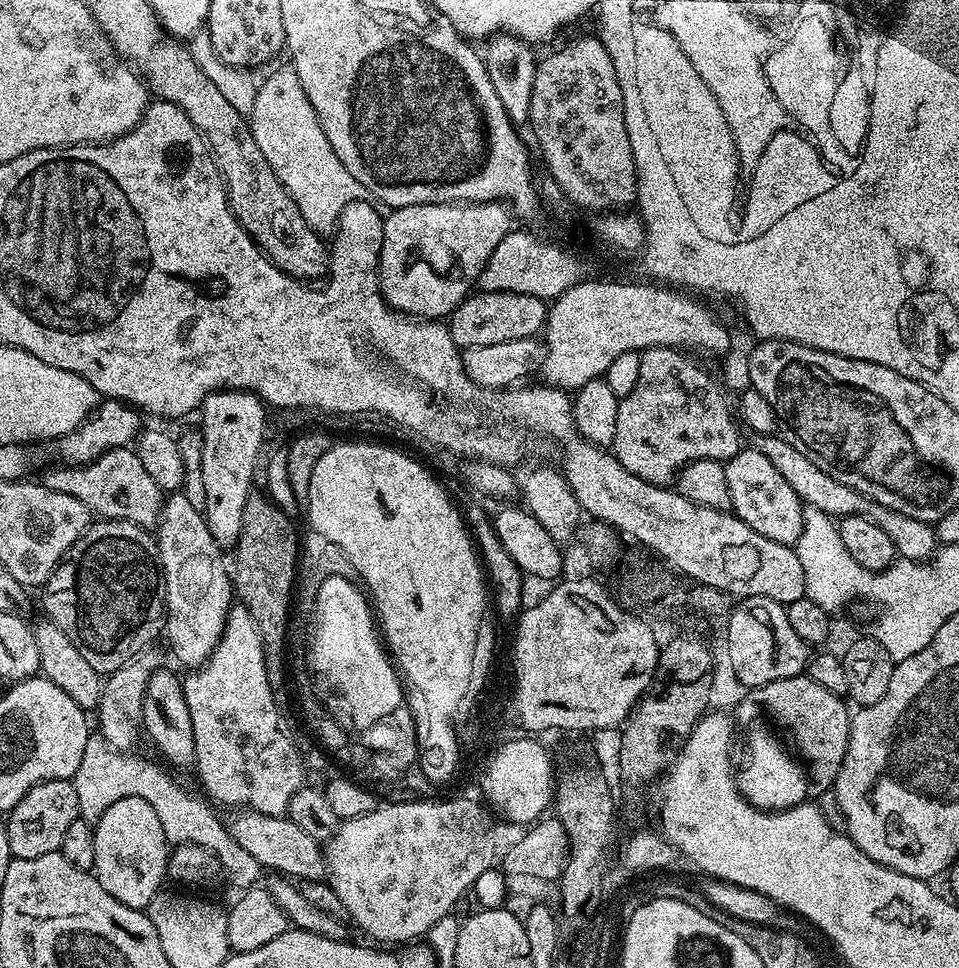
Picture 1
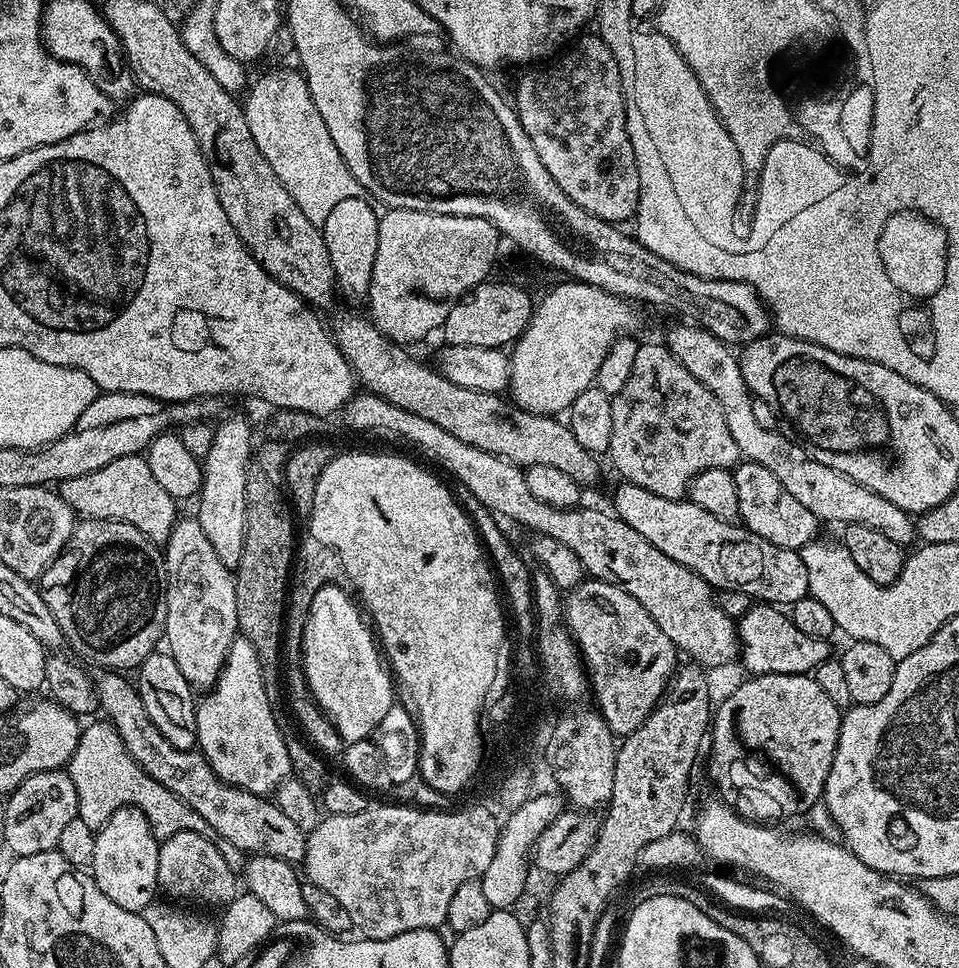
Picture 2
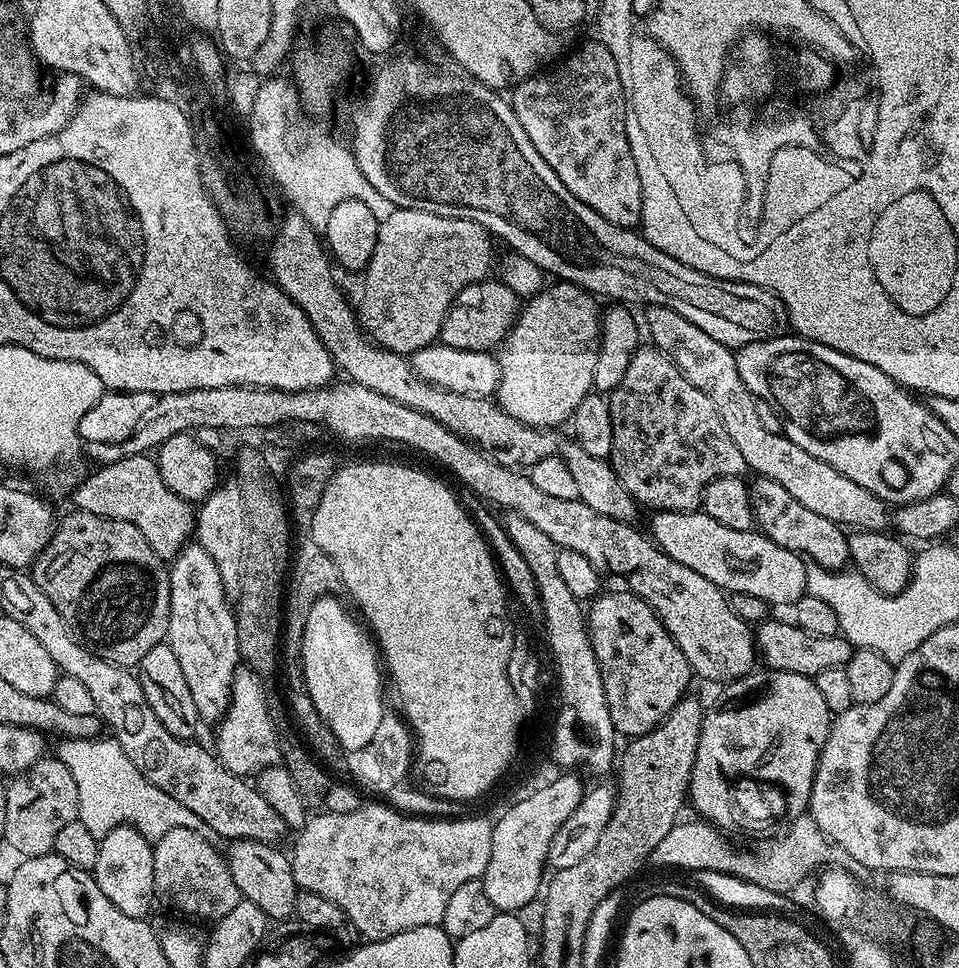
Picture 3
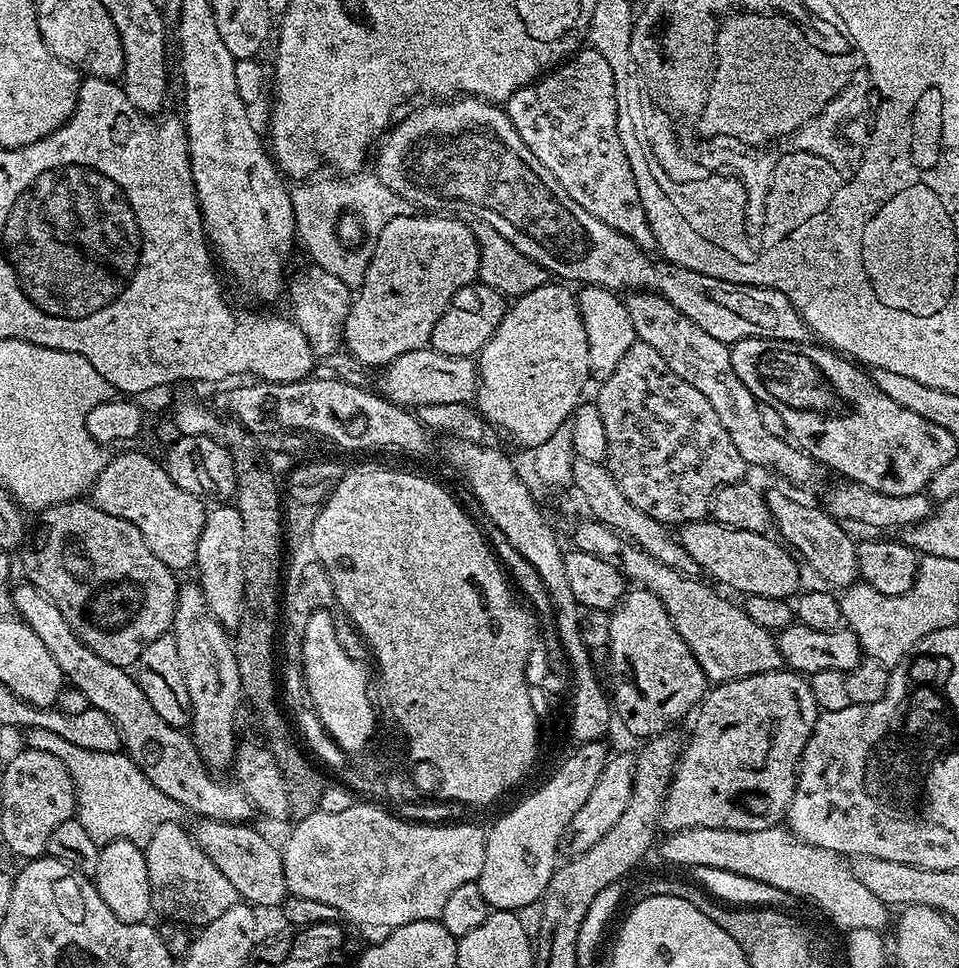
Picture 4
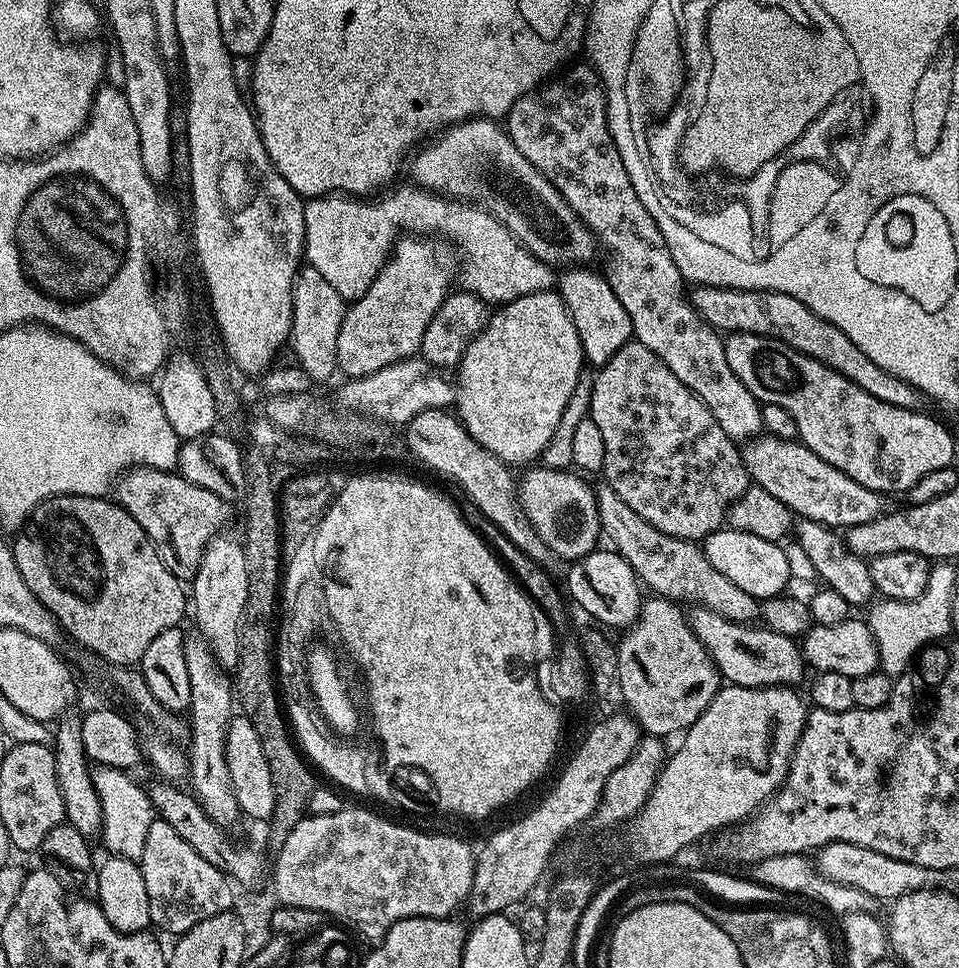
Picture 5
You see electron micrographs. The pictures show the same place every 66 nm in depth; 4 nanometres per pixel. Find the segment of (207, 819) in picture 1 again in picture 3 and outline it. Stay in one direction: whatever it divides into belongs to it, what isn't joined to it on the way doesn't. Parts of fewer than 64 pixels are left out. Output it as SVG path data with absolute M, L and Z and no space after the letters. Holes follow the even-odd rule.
M97 738L94 740L65 740L54 749L54 755L70 770L74 783L78 785L78 810L79 820L90 834L98 841L110 830L128 825L142 834L150 841L158 841L162 834L166 834L175 828L194 830L194 834L209 835L206 822L198 818L191 810L186 810L182 802L170 798L154 786L154 782L146 782L138 771L138 766L126 758L122 746L111 738Z

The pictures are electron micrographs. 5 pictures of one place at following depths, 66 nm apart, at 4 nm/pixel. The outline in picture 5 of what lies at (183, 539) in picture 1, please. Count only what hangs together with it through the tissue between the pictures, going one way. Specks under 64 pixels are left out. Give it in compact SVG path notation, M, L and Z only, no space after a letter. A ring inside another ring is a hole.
M199 634L189 635L184 642L186 650L186 670L190 673L190 703L188 712L192 716L190 720L190 736L192 732L192 745L187 745L188 773L190 779L190 791L195 796L196 801L202 806L202 810L215 824L221 828L231 829L231 824L236 824L242 820L242 813L238 806L238 798L232 789L230 782L230 766L226 766L226 738L228 737L228 723L234 715L234 684L229 673L220 667L212 648L205 642L203 636Z

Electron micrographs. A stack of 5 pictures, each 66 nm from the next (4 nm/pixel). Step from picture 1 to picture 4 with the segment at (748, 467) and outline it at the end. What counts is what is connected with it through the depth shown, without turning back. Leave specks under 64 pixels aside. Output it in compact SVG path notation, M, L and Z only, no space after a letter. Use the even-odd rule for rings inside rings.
M780 488L767 489L764 492L764 500L768 503L775 531L780 531L779 539L805 565L808 563L813 568L811 571L823 578L825 585L843 590L851 588L860 580L857 541L852 540L851 534L844 529L847 527L841 521L836 520L823 507L815 508L812 504L803 504L802 501L787 496Z

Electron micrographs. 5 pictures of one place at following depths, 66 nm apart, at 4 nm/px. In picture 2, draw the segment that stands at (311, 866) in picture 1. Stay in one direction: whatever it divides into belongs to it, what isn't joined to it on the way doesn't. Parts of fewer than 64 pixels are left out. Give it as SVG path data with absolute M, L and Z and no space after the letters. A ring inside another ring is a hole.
M108 670L101 676L104 677L96 680L96 693L100 699L99 711L108 715L105 716L107 723L111 724L114 731L122 738L130 758L134 758L134 762L138 762L138 766L142 766L142 770L146 770L146 774L150 774L150 778L154 778L154 782L162 782L162 786L166 786L166 790L170 790L170 794L182 798L182 802L186 802L186 806L190 806L190 810L197 812L218 836L226 838L226 842L238 846L238 850L242 850L245 854L280 858L290 865L303 861L306 850L306 833L298 830L298 826L294 826L294 821L289 816L282 814L278 805L271 799L255 796L241 788L231 788L226 782L222 782L218 778L218 774L214 774L214 770L210 770L206 758L200 751L179 748L166 742L166 738L162 738L162 730L158 730L158 726L154 726L154 722L150 722L150 714L146 714L146 706L142 706L142 698L137 685L133 681L131 684L124 677L127 675L116 670Z

